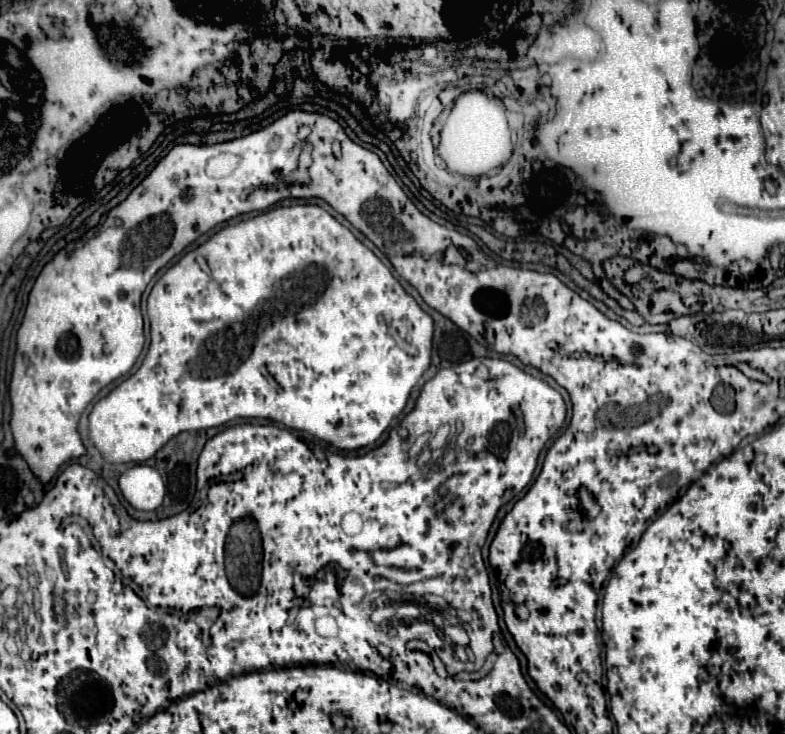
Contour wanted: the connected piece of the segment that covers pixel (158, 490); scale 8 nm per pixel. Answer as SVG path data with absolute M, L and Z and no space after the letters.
M150 465L130 467L120 477L120 491L134 509L154 511L164 499L164 481Z

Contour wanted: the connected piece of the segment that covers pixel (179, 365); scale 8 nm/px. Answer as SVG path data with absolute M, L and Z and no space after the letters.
M318 205L276 207L254 219L246 219L218 231L214 237L202 243L202 247L186 253L156 281L148 297L148 319L150 319L152 341L140 369L132 377L122 381L104 399L100 399L90 413L90 421L88 421L92 423L88 425L92 433L90 437L100 449L102 457L110 463L146 461L182 431L220 427L236 417L268 419L280 427L310 433L312 437L328 443L334 448L332 451L336 452L366 447L374 443L390 427L396 415L402 413L412 387L418 383L418 379L430 365L432 333L434 333L432 317L424 313L420 305L402 289L402 285L394 279L390 269L368 247L364 247L344 225L340 225L332 215L328 215Z

